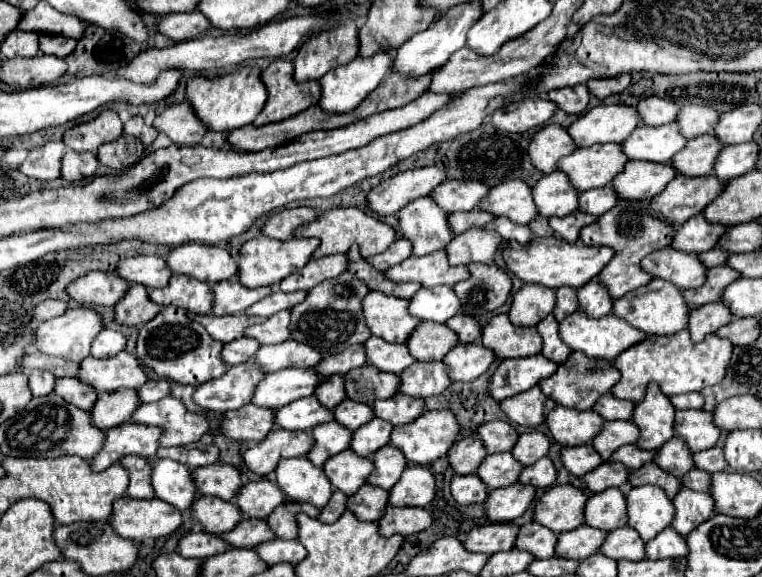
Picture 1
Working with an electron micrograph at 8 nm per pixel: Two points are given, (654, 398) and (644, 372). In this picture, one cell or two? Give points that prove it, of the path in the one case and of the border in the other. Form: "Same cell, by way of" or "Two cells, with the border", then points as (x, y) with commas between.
Two cells, with the border (635, 405), (638, 405), (645, 398), (645, 391), (650, 382), (656, 382), (662, 394), (669, 397)

